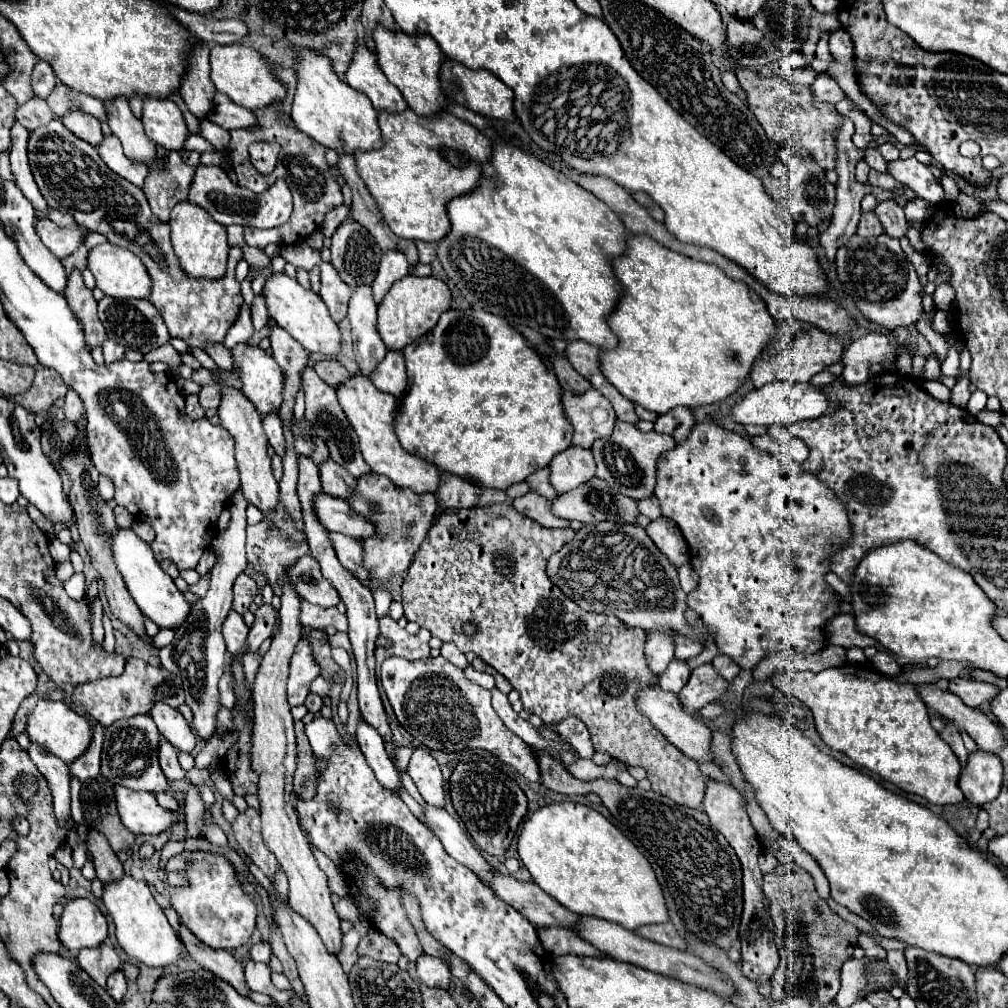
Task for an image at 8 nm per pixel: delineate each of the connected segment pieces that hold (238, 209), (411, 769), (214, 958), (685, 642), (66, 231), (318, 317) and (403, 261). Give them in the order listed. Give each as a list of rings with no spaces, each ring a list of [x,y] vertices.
[[[199,165],[195,169],[187,201],[205,209],[221,225],[237,223],[237,225],[257,225],[261,229],[279,227],[287,223],[293,211],[293,197],[285,181],[275,181],[269,191],[257,195],[249,189],[241,189],[239,185],[233,185],[221,167],[207,167],[207,165]]]
[[[421,747],[413,749],[413,757],[407,765],[407,773],[411,775],[413,783],[417,785],[421,797],[435,807],[443,807],[443,777],[439,763],[429,751],[423,751]]]
[[[183,923],[179,925],[179,937],[187,949],[187,953],[207,971],[215,973],[229,985],[233,985],[241,995],[249,995],[249,989],[243,979],[243,967],[233,959],[233,955],[225,949],[211,949],[201,943]]]
[[[681,635],[675,637],[675,657],[677,659],[689,659],[689,657],[695,657],[697,653],[701,653],[701,645],[697,645],[697,641],[689,641],[687,637],[681,637]]]
[[[47,217],[35,221],[35,231],[39,239],[43,241],[43,245],[49,247],[49,251],[59,259],[71,255],[83,241],[83,237],[89,233],[85,227],[79,227],[79,225],[77,227],[57,227]]]
[[[273,273],[263,285],[263,297],[269,309],[269,315],[281,325],[293,339],[297,339],[305,351],[323,353],[327,357],[335,357],[339,351],[341,335],[339,327],[330,316],[329,310],[319,294],[305,289],[297,283],[297,279],[281,273]]]
[[[385,251],[381,255],[381,263],[377,269],[377,277],[373,281],[373,297],[375,303],[381,303],[385,293],[391,289],[391,285],[397,279],[403,279],[409,273],[409,261],[403,253],[399,251]]]

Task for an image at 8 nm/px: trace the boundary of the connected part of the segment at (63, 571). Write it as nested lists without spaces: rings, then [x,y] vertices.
[[[69,559],[67,561],[63,561],[63,563],[59,563],[55,567],[55,573],[57,579],[64,583],[65,580],[70,579],[70,577],[74,574],[73,566]]]

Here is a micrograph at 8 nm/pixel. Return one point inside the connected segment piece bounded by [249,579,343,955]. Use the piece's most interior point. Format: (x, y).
(273, 754)

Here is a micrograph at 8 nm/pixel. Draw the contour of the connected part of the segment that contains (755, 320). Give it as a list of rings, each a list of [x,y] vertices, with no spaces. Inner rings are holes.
[[[629,235],[625,241],[625,253],[621,253],[619,257],[613,257],[613,273],[617,277],[617,281],[621,283],[621,291],[623,297],[617,301],[617,307],[613,309],[613,313],[607,317],[607,325],[611,327],[611,331],[617,335],[617,347],[615,349],[601,349],[599,351],[599,369],[605,375],[605,379],[617,387],[617,391],[627,397],[633,403],[639,403],[641,407],[645,407],[647,411],[653,413],[667,413],[669,409],[677,407],[677,405],[685,405],[685,407],[699,407],[699,405],[707,405],[707,403],[717,403],[723,401],[725,397],[729,397],[737,387],[743,385],[745,377],[749,375],[755,359],[759,357],[761,349],[767,347],[771,343],[771,339],[775,337],[775,321],[773,317],[767,313],[765,303],[761,301],[761,297],[757,297],[757,293],[753,293],[745,283],[741,281],[733,281],[729,279],[721,269],[717,269],[717,265],[711,263],[703,263],[703,261],[693,261],[691,257],[685,257],[681,253],[673,253],[671,249],[665,249],[661,243],[653,241],[649,235]]]

